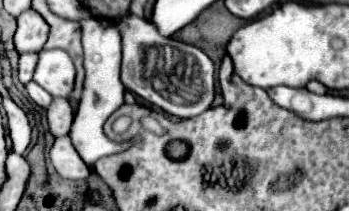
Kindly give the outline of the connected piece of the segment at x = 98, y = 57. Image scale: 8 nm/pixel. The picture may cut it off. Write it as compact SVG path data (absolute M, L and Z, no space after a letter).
M96 18L82 21L82 45L84 45L84 69L86 69L86 81L84 81L84 93L80 97L72 127L70 127L70 139L80 153L82 161L90 167L106 155L114 155L130 148L136 139L128 142L116 143L108 139L102 131L104 121L124 103L124 93L120 85L120 67L122 61L121 35L114 25L102 27Z

